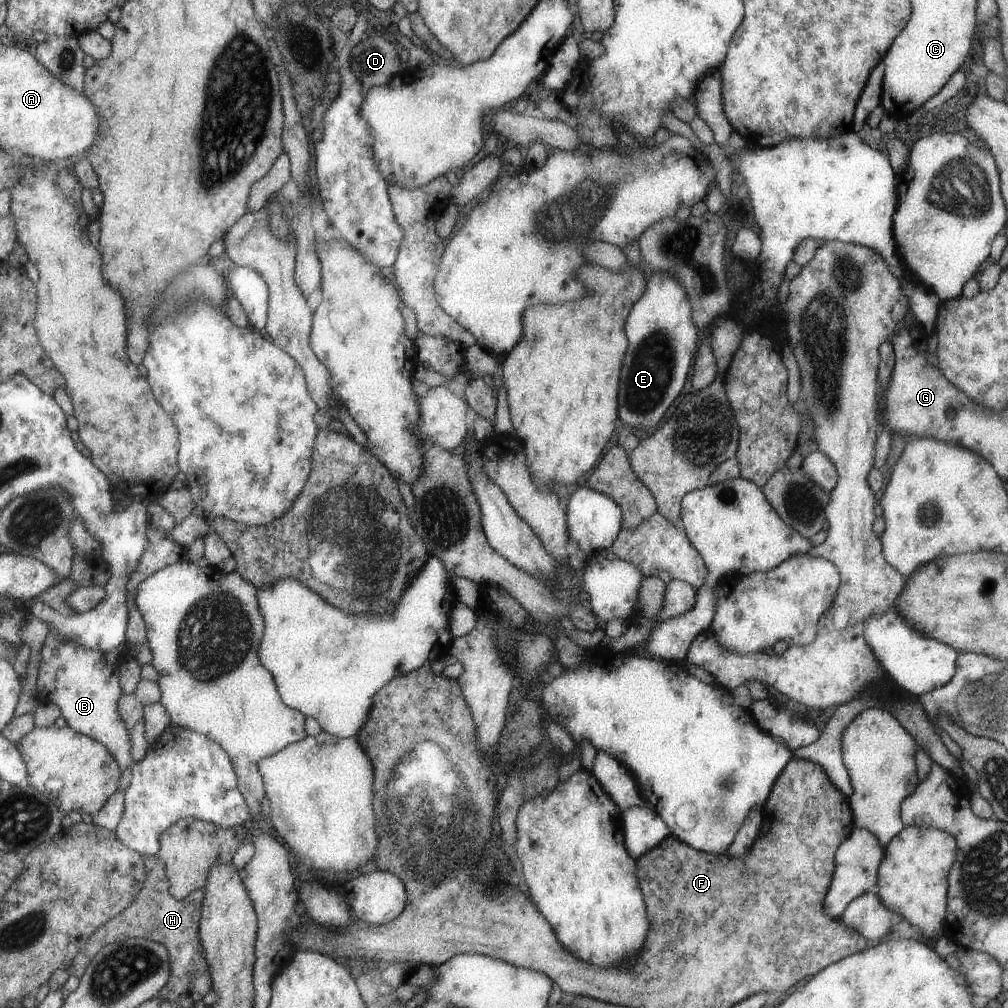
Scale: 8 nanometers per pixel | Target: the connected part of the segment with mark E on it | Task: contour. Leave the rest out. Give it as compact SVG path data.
M653 271L646 288L630 310L625 328L629 342L619 385L621 423L639 428L657 427L659 418L687 380L689 364L697 346L695 322L684 286L665 271Z

